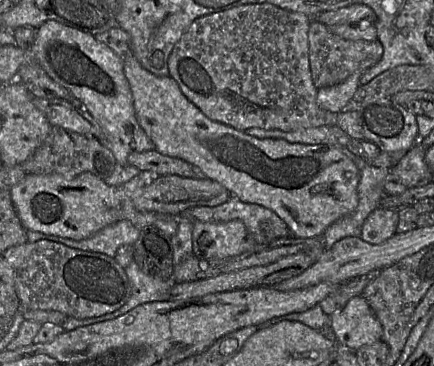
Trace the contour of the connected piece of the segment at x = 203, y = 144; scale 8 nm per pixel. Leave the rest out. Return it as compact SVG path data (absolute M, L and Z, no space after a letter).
M119 26L97 34L95 39L123 60L137 121L158 152L197 166L207 178L223 185L241 201L270 209L286 223L292 236L297 238L321 237L331 224L356 210L360 169L339 148L327 144L308 145L284 139L257 138L211 120L186 98L171 76L156 76L141 66L131 50L131 36Z

